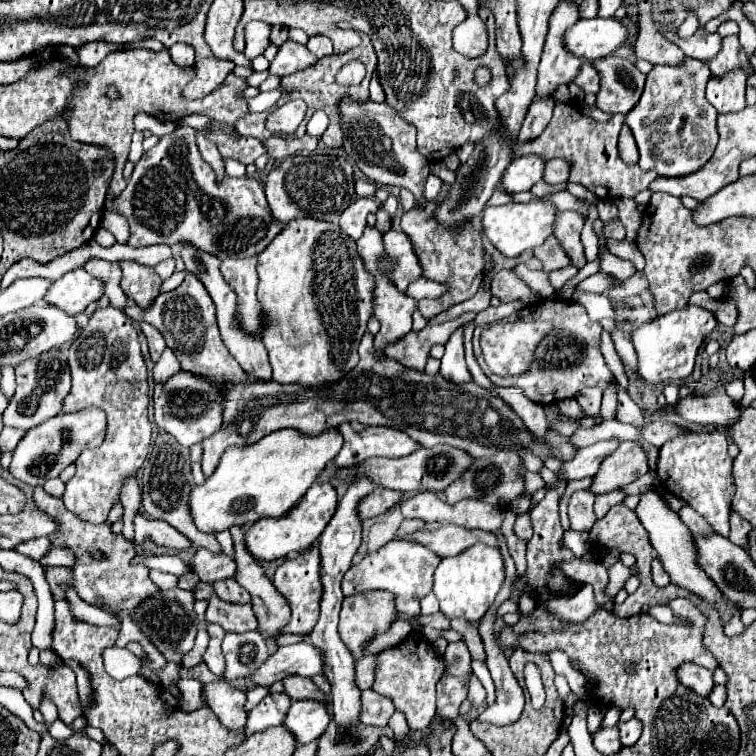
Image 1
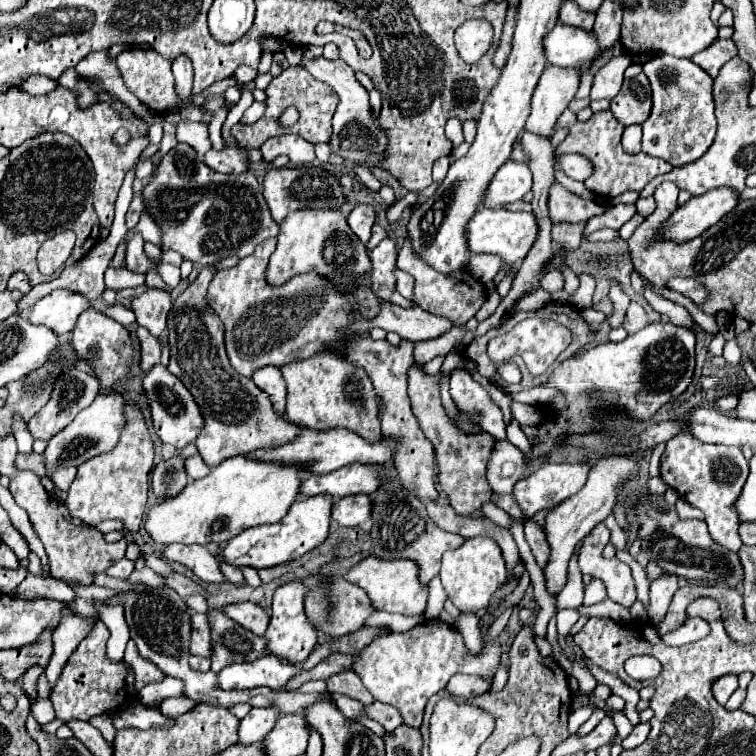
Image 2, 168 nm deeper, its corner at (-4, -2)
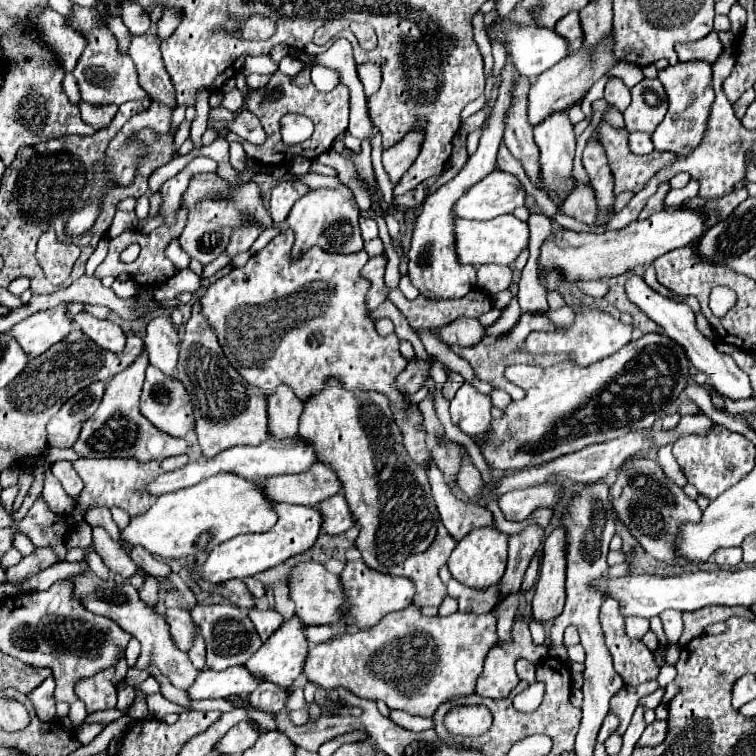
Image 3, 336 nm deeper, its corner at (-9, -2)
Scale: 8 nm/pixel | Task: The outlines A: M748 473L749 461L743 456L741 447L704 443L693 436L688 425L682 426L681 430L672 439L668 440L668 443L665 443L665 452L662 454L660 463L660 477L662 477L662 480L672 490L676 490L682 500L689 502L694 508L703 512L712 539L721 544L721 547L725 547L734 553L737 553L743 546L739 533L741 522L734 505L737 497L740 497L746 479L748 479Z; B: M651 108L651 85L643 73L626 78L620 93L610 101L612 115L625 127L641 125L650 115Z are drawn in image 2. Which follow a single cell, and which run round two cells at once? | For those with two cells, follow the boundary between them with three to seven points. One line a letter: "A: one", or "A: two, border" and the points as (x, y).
A: one
B: one

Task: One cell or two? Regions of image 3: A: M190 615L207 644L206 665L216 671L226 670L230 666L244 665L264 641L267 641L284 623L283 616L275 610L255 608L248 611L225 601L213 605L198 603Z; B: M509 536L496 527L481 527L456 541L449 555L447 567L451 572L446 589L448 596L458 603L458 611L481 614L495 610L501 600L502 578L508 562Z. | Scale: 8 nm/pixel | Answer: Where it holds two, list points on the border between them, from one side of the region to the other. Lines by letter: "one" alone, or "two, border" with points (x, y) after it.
A: two, border (248, 611), (248, 618), (263, 641)
B: two, border (452, 578), (454, 577), (475, 588), (484, 588), (496, 581), (501, 581)

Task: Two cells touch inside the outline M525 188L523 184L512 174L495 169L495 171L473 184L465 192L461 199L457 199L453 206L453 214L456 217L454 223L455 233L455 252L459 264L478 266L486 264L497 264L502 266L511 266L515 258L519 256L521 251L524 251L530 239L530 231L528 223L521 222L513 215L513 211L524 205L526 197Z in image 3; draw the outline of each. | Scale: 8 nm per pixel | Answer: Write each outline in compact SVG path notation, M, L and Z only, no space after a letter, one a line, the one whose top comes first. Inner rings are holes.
M495 169L457 199L453 214L456 218L491 220L523 206L525 194L523 184L516 176Z
M513 213L484 221L456 218L454 233L455 252L459 264L474 267L486 264L511 266L521 251L527 248L530 239L528 223L521 222Z

